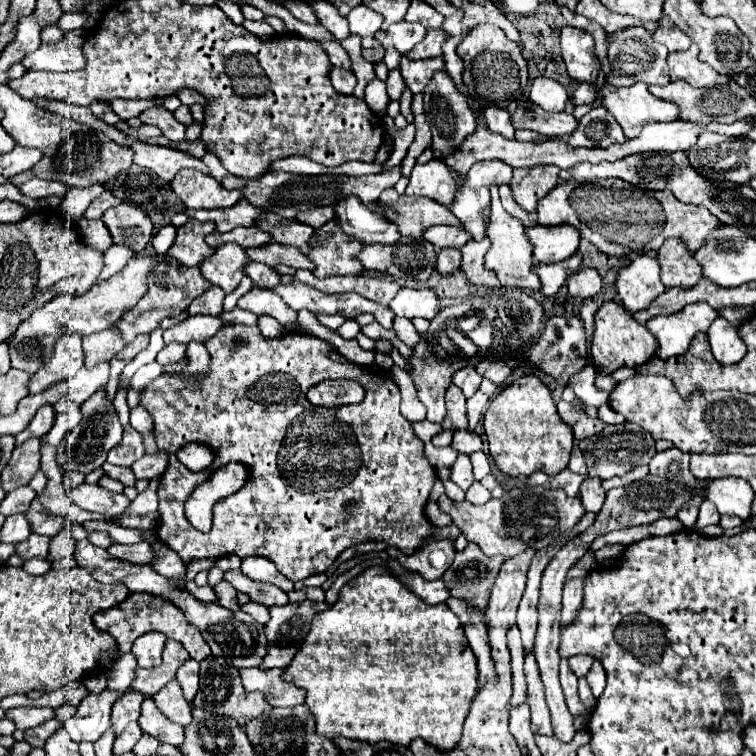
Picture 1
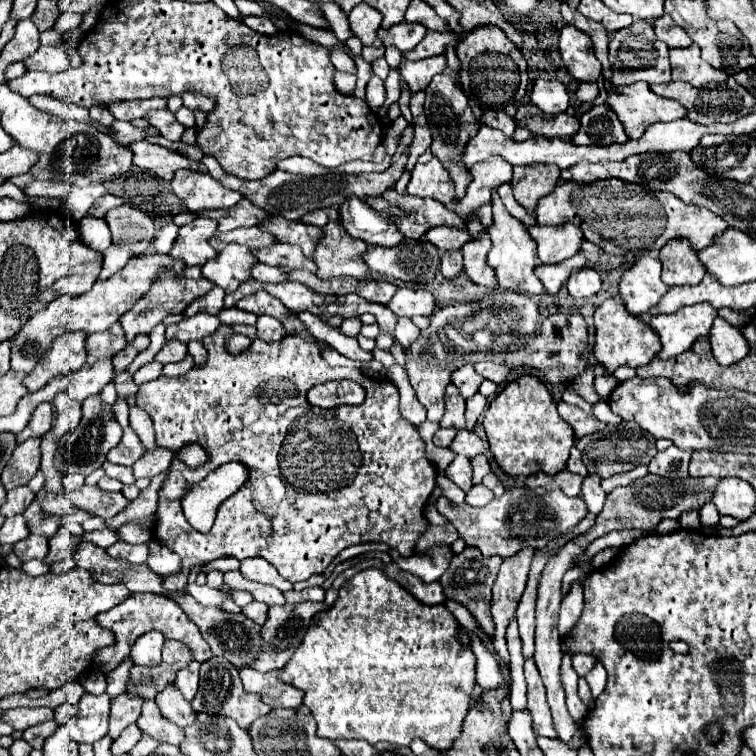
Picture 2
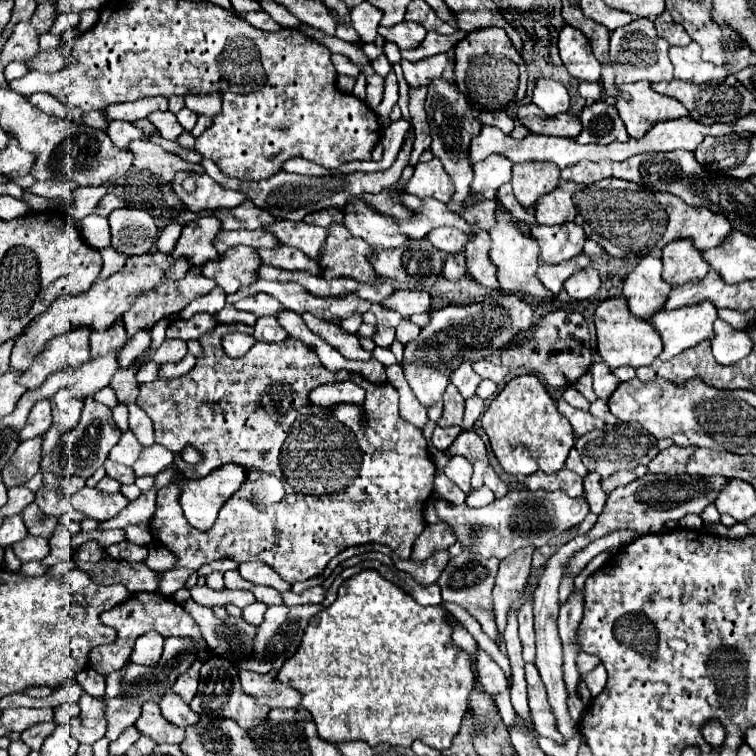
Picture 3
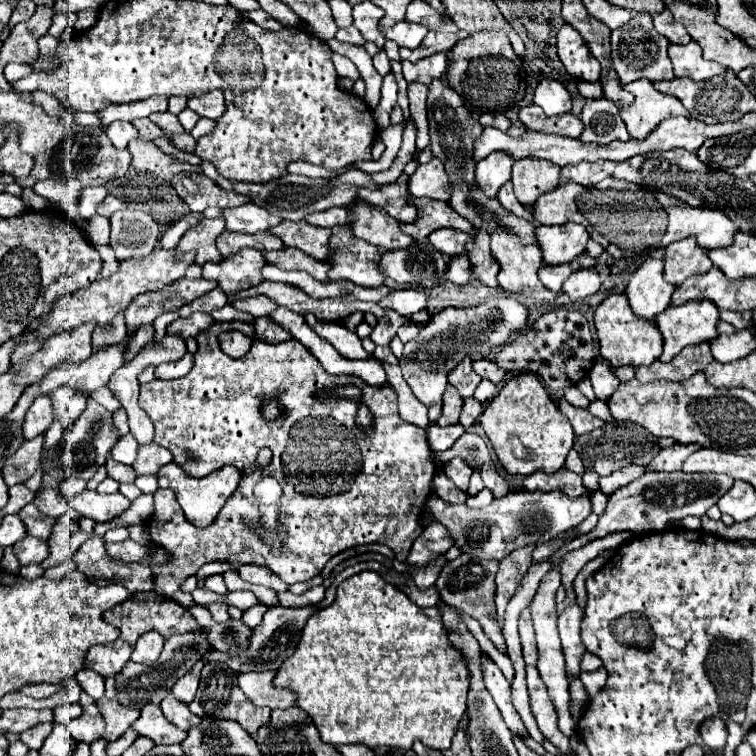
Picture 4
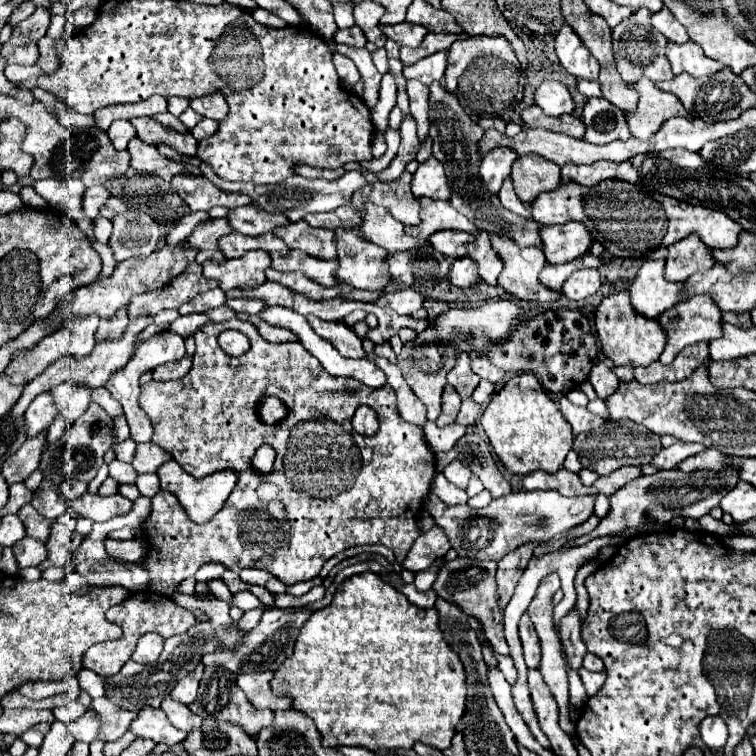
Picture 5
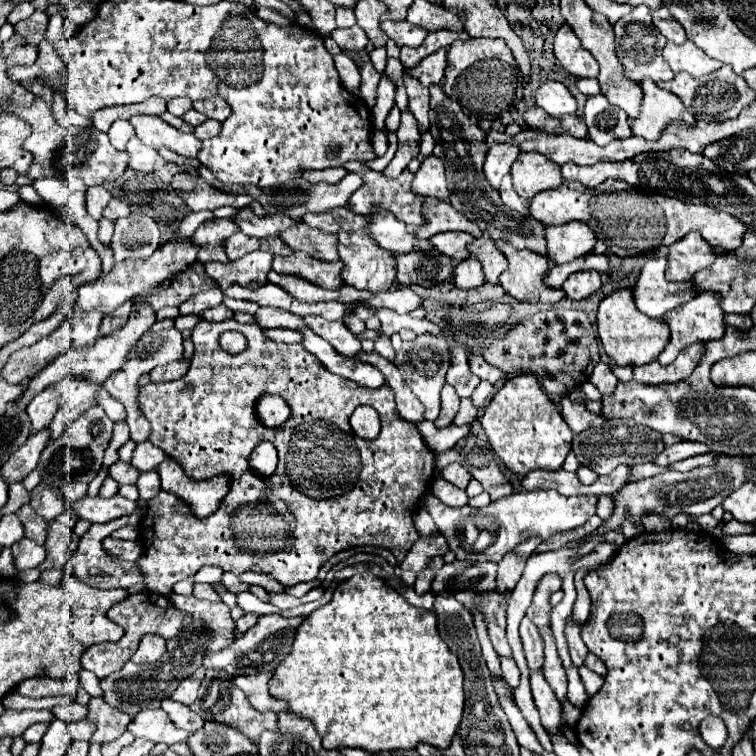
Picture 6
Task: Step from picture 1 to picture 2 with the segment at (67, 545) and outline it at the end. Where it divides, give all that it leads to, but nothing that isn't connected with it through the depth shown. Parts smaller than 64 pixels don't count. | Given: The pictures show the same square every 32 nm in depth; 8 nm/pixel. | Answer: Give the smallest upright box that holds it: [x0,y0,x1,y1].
[44,526,74,564]

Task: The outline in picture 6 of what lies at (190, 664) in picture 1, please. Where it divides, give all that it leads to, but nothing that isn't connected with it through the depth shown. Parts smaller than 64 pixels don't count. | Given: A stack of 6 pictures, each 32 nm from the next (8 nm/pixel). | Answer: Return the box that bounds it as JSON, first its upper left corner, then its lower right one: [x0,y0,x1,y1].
[172,666,204,706]

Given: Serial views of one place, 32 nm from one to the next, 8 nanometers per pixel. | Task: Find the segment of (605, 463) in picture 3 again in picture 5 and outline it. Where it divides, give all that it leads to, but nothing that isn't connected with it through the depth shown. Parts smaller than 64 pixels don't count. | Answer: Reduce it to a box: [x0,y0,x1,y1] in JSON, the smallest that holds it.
[574,420,660,476]

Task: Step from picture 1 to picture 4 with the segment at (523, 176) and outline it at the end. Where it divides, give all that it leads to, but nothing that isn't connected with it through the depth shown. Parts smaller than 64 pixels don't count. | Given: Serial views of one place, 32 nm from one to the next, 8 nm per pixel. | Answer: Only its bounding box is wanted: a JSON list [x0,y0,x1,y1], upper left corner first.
[512,160,560,206]

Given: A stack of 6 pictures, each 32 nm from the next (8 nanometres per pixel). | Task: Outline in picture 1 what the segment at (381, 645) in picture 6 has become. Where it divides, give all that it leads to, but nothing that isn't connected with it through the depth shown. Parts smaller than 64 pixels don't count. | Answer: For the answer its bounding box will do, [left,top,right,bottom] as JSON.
[284,566,478,752]

